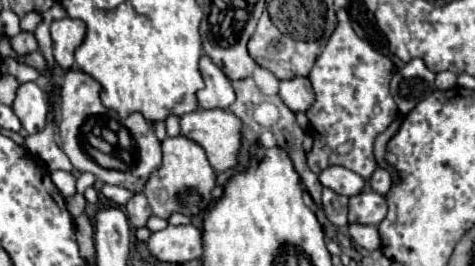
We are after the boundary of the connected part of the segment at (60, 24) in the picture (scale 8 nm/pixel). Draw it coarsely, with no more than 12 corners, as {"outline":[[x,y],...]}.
{"outline":[[64,17],[50,23],[56,63],[74,65],[86,37],[86,23]]}

